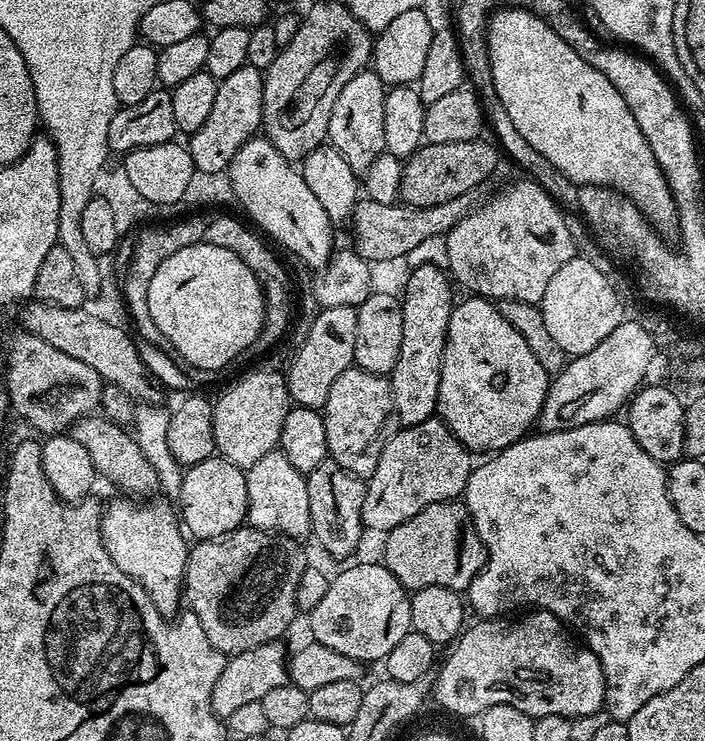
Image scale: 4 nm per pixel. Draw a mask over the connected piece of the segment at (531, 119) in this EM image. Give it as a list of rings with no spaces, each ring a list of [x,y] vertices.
[[[505,6],[491,13],[488,21],[488,53],[494,74],[494,90],[498,90],[498,98],[502,98],[502,106],[506,106],[506,114],[510,114],[510,122],[514,122],[518,134],[522,134],[522,138],[526,138],[526,142],[530,142],[530,146],[534,146],[534,150],[538,150],[538,154],[545,156],[563,174],[565,181],[576,186],[594,184],[598,188],[609,190],[617,188],[624,195],[621,197],[627,198],[635,204],[640,209],[640,213],[644,215],[645,220],[651,222],[657,229],[663,230],[667,224],[675,225],[677,223],[676,197],[672,195],[668,179],[664,177],[660,164],[654,158],[654,150],[650,150],[650,142],[642,134],[630,106],[626,106],[626,98],[622,98],[622,94],[618,94],[618,90],[614,90],[614,82],[610,82],[610,78],[606,78],[606,74],[594,70],[594,66],[590,66],[590,62],[586,62],[586,58],[582,58],[582,54],[578,54],[578,50],[574,50],[571,44],[567,44],[562,36],[554,34],[554,30],[539,14],[529,12],[527,8]]]

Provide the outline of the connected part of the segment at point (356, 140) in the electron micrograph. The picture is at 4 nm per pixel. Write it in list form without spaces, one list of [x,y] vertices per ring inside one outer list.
[[[365,70],[354,74],[346,86],[338,94],[334,102],[334,110],[330,114],[327,143],[337,148],[344,155],[346,162],[358,174],[367,172],[368,167],[385,152],[384,137],[385,107],[384,97],[386,85],[373,70]]]

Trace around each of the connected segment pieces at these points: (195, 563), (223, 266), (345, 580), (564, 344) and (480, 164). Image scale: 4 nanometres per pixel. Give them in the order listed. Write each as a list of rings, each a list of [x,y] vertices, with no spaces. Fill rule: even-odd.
[[[241,526],[235,528],[232,532],[227,532],[219,540],[201,540],[193,543],[188,550],[188,561],[184,571],[184,596],[186,597],[187,607],[202,622],[202,630],[206,630],[206,638],[210,638],[210,646],[214,646],[219,652],[224,653],[225,657],[231,658],[242,654],[246,650],[254,650],[254,646],[263,644],[275,644],[281,639],[280,635],[295,622],[298,617],[296,606],[296,587],[298,578],[302,578],[306,561],[304,561],[304,548],[299,539],[285,538],[275,532],[265,532],[263,528],[254,528],[251,526]]]
[[[191,244],[170,254],[150,278],[147,300],[154,326],[170,338],[188,365],[204,372],[216,372],[235,361],[264,325],[264,291],[258,278],[234,250],[213,244]]]
[[[384,563],[356,564],[329,579],[322,602],[318,602],[318,606],[314,606],[314,610],[307,617],[308,624],[312,627],[311,639],[322,646],[330,646],[330,650],[338,650],[338,654],[346,654],[346,658],[354,658],[361,662],[383,661],[384,657],[390,654],[390,650],[394,650],[394,645],[412,631],[411,601],[409,589],[404,588],[402,582],[394,578],[394,574],[390,574]]]
[[[577,256],[550,278],[546,293],[539,304],[546,327],[569,357],[581,356],[598,346],[615,330],[626,312],[607,276],[590,260]]]
[[[484,138],[466,142],[422,143],[412,156],[403,161],[399,199],[410,208],[429,208],[450,202],[450,198],[458,198],[458,194],[466,194],[466,190],[481,187],[485,183],[483,180],[496,168],[497,149],[493,148]]]

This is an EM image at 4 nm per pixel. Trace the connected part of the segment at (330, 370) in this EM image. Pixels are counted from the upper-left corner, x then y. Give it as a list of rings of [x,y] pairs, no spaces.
[[[350,306],[320,308],[317,313],[292,360],[292,365],[286,368],[286,379],[293,405],[320,410],[323,409],[326,398],[330,398],[330,389],[338,374],[356,363],[354,338],[358,334],[358,318],[356,309]]]

